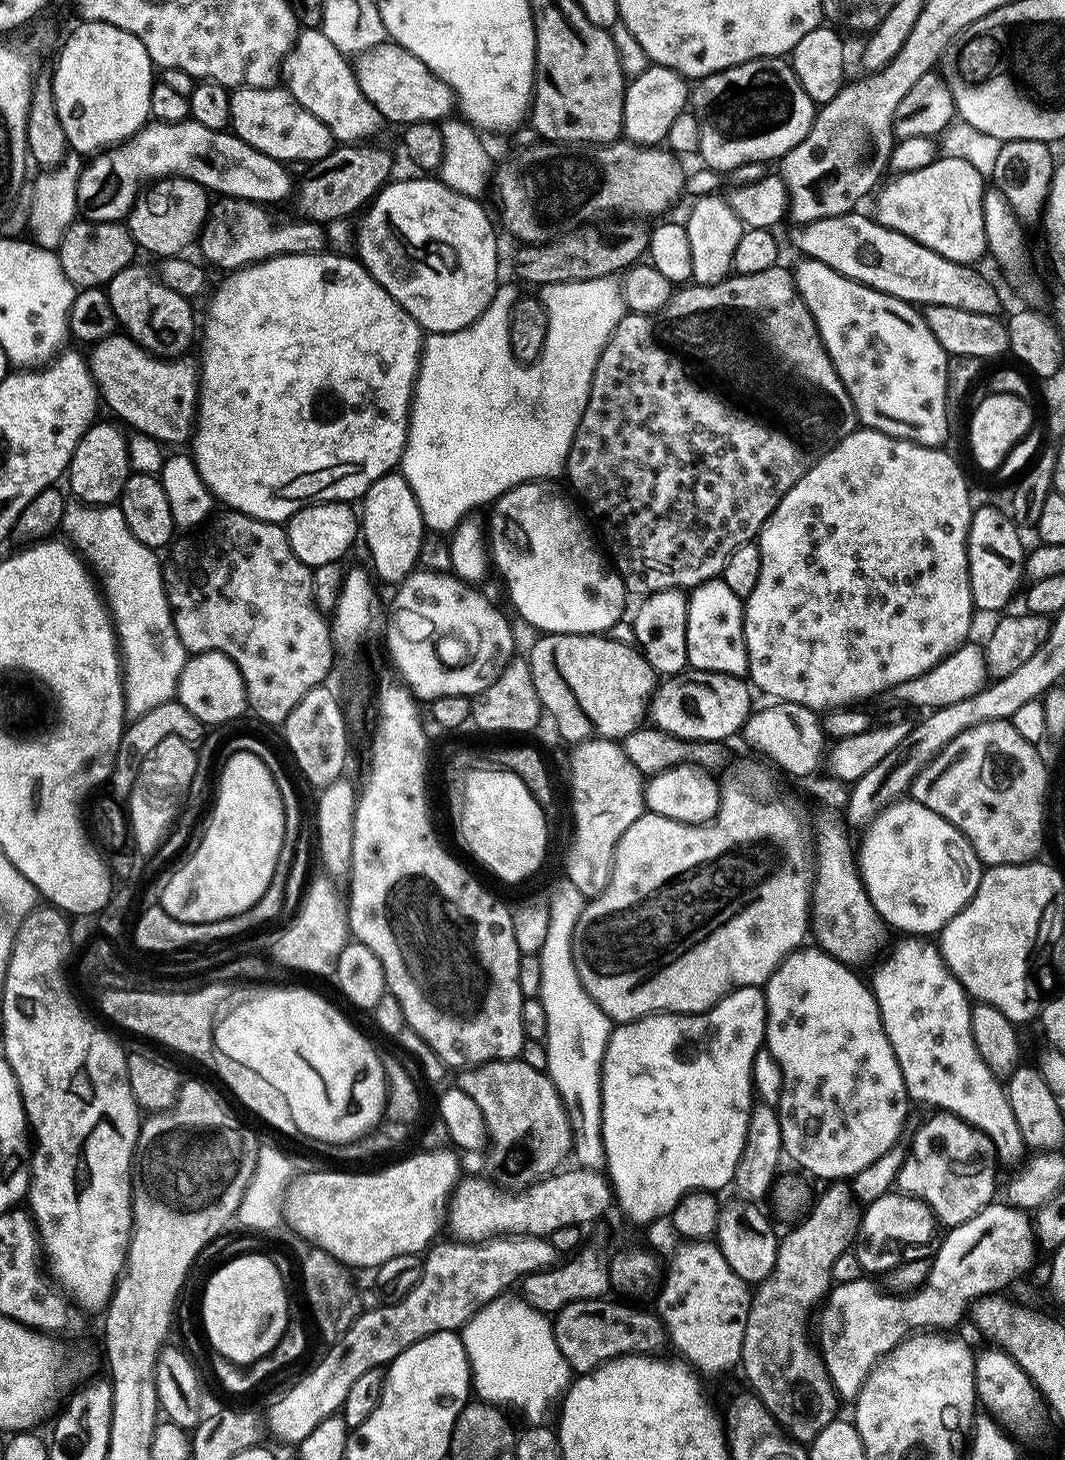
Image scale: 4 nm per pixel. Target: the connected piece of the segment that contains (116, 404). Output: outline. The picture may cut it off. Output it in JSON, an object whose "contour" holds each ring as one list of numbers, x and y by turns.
{"contour":[[126,334,110,335,91,345,90,352,92,356,87,357,87,362,92,369,92,379,96,382,99,399,108,403,108,408,114,415,121,416,116,418,123,421,129,429,132,427,136,432,159,440,164,446,187,445,191,441,200,399,200,369,197,361,191,360,191,355,181,354,175,358,154,356,139,344,135,344]]}

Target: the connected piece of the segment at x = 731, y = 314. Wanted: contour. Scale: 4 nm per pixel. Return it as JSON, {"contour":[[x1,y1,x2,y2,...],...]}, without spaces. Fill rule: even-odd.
{"contour":[[777,266,770,270,758,270,758,274,746,274,745,276,729,275,727,280,723,280,721,284,697,284,681,287,679,290,673,291,672,297,668,299,668,305,659,312,633,312,625,314,620,320,620,325,614,330,614,334,608,339,608,344,602,350,602,354,598,358,598,366,594,370,594,378,590,386,590,398,586,402,586,410,582,414,582,422,578,422,578,430,574,434,574,442,570,446,570,454,566,465,566,477,572,483,574,491,580,495,579,503,588,507,587,515,592,515,591,523,596,523,595,531,600,531,599,539,608,543,606,547,607,555,610,557,611,563,614,565,615,572,620,575,625,589,629,593,632,592,636,598,645,596,653,596,656,592,671,592,673,590,691,590,697,588,702,582,717,579,723,573,724,563,730,558,730,554,738,546,755,541,760,535,760,530,770,518,770,514,778,506,778,502,782,502,782,498,791,488,798,482,798,478,802,478,802,474,806,474,806,470,810,470,810,466,814,466,821,460,831,448,838,442,842,442,842,438,849,436,851,432,857,431,858,417,856,407,852,405,850,394,846,390,846,386,842,382,842,378,838,378,838,374,834,370,832,360,828,356,828,351,824,348,816,323,806,306,796,293,796,284,793,275,783,266]]}

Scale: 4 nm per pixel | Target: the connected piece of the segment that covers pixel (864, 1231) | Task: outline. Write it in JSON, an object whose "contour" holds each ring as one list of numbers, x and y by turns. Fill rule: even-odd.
{"contour":[[890,1190,882,1198,863,1209,864,1217,858,1220,858,1231,854,1241,854,1253,860,1260,869,1260,878,1267,892,1268,903,1260,920,1260,933,1255,938,1244,938,1221,930,1206,907,1194]]}

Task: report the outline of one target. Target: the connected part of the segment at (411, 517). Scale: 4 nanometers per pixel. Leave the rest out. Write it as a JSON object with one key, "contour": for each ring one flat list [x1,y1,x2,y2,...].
{"contour":[[399,471,388,472,365,490,363,504,362,540,368,543,368,552,372,555,371,571,391,586,399,585,417,567,420,547,426,535,424,519,408,479]]}

